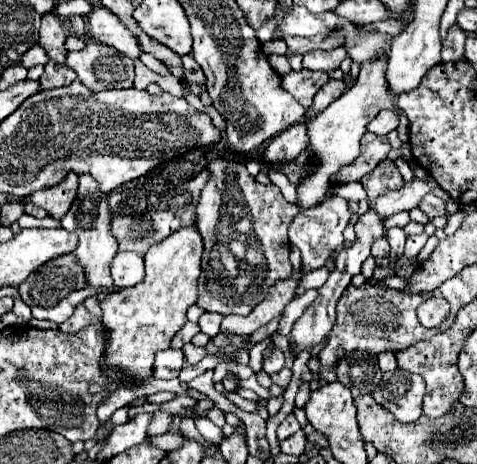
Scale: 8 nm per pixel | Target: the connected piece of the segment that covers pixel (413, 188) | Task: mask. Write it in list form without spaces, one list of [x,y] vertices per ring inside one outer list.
[[[427,176],[425,180],[419,180],[419,178],[413,178],[411,182],[405,182],[405,186],[401,186],[399,190],[393,190],[393,192],[387,192],[385,196],[379,196],[377,200],[371,202],[371,208],[375,208],[375,212],[379,212],[381,218],[387,218],[391,214],[397,214],[397,212],[403,212],[403,210],[413,210],[425,194],[435,194],[435,196],[441,196],[439,192],[439,184]]]

